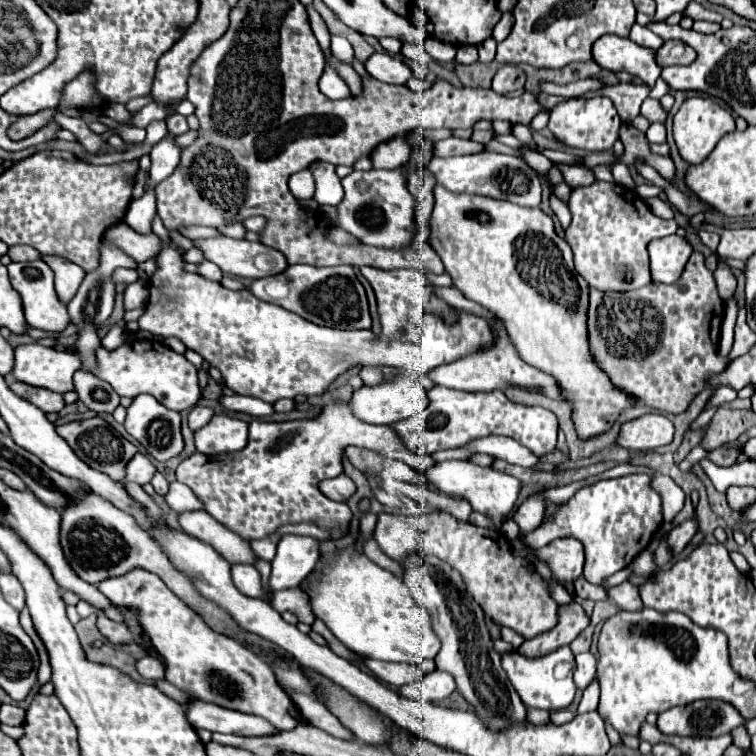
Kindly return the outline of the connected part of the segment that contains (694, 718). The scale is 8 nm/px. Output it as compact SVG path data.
M702 700L690 706L676 706L658 714L656 726L662 734L678 736L720 736L732 732L742 724L738 710L726 706L726 702Z

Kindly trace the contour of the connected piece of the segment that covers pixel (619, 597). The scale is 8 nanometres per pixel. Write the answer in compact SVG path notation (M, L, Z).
M630 582L608 588L608 598L614 600L618 604L618 608L622 608L622 610L642 610L644 608L640 590Z

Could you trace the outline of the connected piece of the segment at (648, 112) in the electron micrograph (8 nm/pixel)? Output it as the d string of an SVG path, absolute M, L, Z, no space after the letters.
M646 98L642 102L642 116L646 116L650 122L664 122L666 120L666 112L662 110L660 102L658 100L652 100L652 98Z

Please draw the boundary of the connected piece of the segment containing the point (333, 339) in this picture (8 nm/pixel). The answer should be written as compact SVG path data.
M158 215L153 220L152 231L162 239L166 252L156 258L158 270L148 284L150 298L146 314L138 320L140 330L162 338L180 338L222 372L230 390L260 398L268 404L280 398L296 398L298 394L322 394L336 376L352 366L394 366L426 376L434 368L470 356L478 346L488 348L494 342L488 320L468 312L458 312L456 324L446 324L442 318L424 314L418 322L408 322L402 338L396 340L374 336L372 330L346 332L322 328L294 312L258 300L250 290L234 292L198 274L184 272L184 260L172 250L169 232Z

